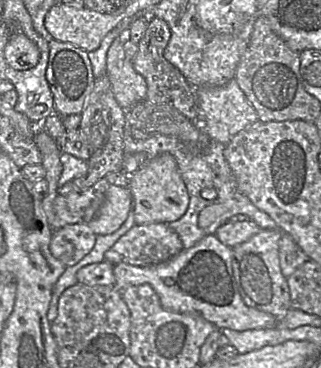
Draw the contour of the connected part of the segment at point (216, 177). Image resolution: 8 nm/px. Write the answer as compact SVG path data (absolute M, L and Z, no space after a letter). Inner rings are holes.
M166 135L142 140L134 140L131 136L127 136L124 144L125 153L141 153L146 155L149 160L163 152L168 152L176 158L190 201L186 213L179 220L169 223L168 227L179 235L184 249L193 247L207 235L215 234L219 227L226 224L235 215L246 215L261 230L278 228L275 221L267 213L258 209L239 191L234 175L223 156L224 144L212 140L204 150L195 152L185 147L178 139ZM212 205L221 205L225 211L208 226L202 228L199 226L200 214L205 208Z

